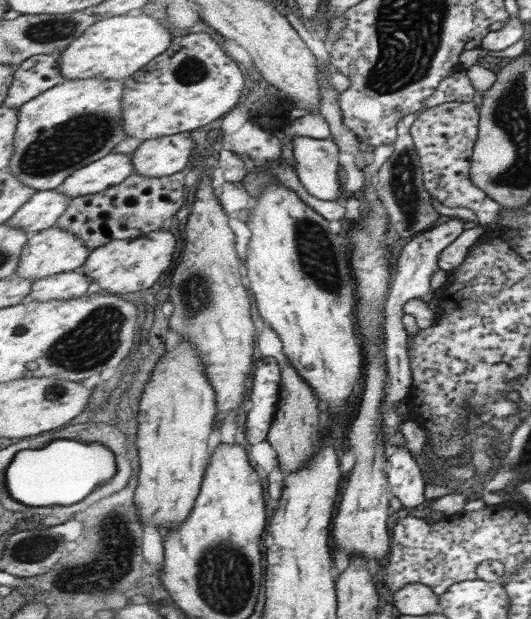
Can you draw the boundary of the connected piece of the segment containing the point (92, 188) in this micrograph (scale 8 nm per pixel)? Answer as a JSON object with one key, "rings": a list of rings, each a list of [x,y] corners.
{"rings":[[[109,153],[106,157],[79,169],[56,191],[72,199],[100,193],[118,186],[135,174],[132,153]]]}

